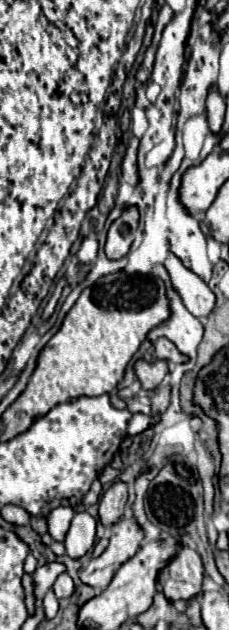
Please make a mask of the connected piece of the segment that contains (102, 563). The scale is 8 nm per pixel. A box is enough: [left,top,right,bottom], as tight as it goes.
[79,519,145,589]

